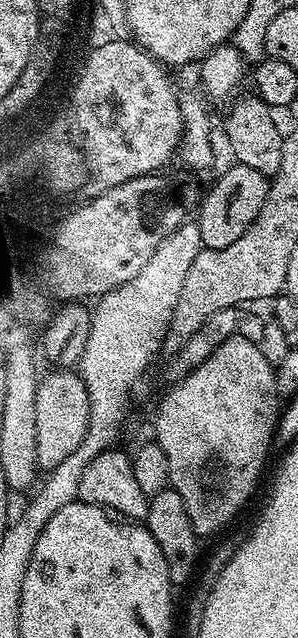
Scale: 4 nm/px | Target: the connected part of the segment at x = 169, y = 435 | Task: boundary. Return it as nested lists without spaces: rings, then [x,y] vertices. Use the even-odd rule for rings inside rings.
[[[235,334],[203,364],[196,366],[192,374],[177,381],[158,408],[152,436],[168,458],[169,487],[184,498],[184,510],[188,510],[188,518],[192,518],[192,526],[199,537],[206,538],[220,531],[245,506],[246,499],[254,492],[254,483],[272,447],[280,417],[280,397],[276,390],[274,370],[275,365],[264,358],[254,340],[245,340],[242,334]]]

